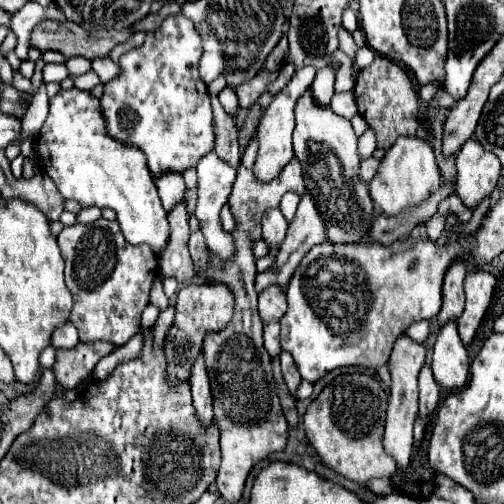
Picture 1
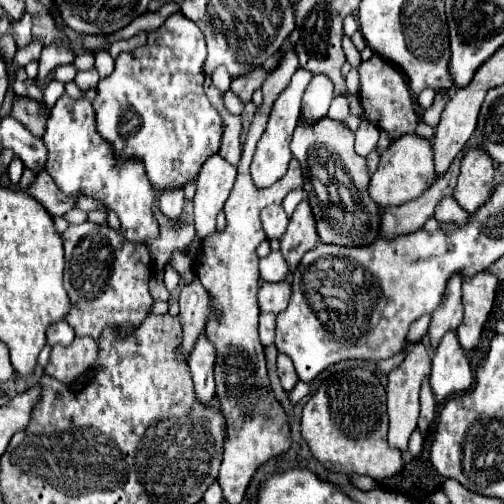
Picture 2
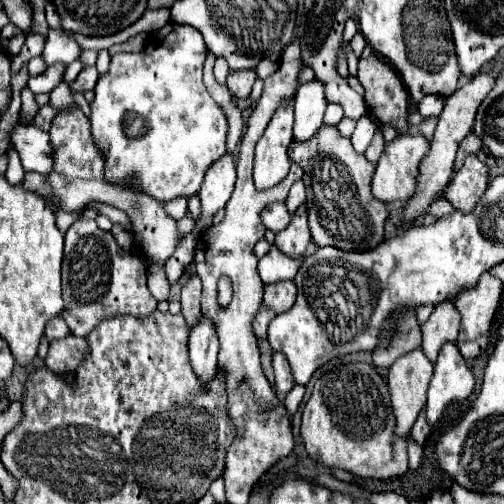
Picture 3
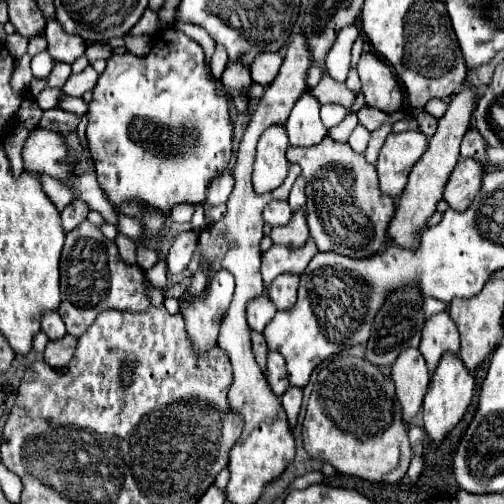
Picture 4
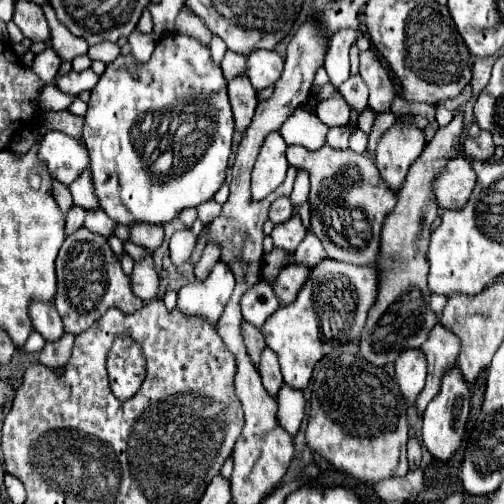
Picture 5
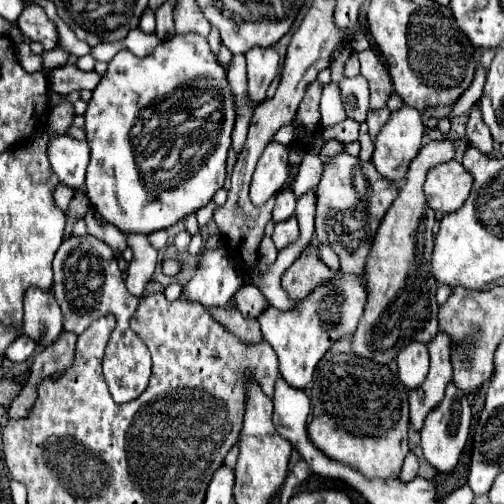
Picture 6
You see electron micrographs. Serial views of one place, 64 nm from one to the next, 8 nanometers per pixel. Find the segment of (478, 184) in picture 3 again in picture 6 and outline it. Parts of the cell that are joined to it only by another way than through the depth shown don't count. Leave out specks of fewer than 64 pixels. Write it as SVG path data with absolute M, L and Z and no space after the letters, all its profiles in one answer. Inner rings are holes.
M448 160L428 170L424 182L424 194L428 206L434 212L456 212L468 198L472 188L472 176L456 160Z

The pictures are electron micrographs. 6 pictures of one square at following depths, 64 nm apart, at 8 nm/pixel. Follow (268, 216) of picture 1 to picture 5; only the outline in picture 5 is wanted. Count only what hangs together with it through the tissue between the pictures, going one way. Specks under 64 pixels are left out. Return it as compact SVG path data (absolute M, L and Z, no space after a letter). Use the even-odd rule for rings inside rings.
M282 196L282 198L278 198L278 200L270 206L270 220L272 220L274 224L282 224L282 222L290 220L292 212L294 212L294 206L292 206L290 198Z

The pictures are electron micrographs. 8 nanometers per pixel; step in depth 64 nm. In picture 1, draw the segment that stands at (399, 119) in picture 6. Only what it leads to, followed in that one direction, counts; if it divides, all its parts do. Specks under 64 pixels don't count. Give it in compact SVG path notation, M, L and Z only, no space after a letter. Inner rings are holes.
M400 136L380 160L378 172L370 182L370 198L374 200L376 208L386 216L396 216L398 212L422 204L432 192L440 186L440 170L434 158L434 152L426 140L416 136Z

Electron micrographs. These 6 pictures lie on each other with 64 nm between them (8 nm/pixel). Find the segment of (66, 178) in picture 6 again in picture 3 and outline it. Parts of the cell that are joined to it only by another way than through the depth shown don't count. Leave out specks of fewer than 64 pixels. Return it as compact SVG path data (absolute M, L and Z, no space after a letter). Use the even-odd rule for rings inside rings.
M16 126L10 136L12 146L18 150L22 166L26 172L52 172L52 142L48 132L36 126Z

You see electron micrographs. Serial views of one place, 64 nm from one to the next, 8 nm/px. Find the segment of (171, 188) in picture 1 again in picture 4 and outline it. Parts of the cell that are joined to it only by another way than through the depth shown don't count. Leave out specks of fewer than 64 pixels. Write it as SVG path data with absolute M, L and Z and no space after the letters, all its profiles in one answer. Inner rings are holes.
M180 204L180 206L174 206L174 208L172 208L172 212L170 212L170 218L182 224L182 222L190 222L192 214L194 214L194 206Z

